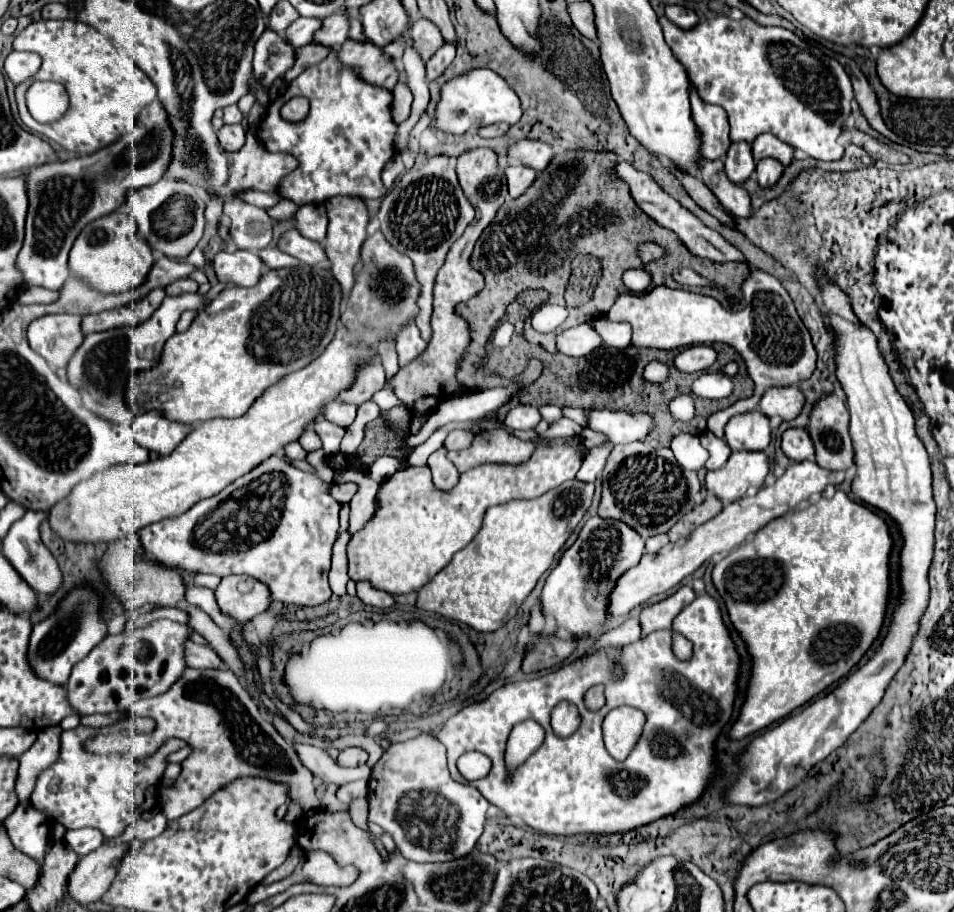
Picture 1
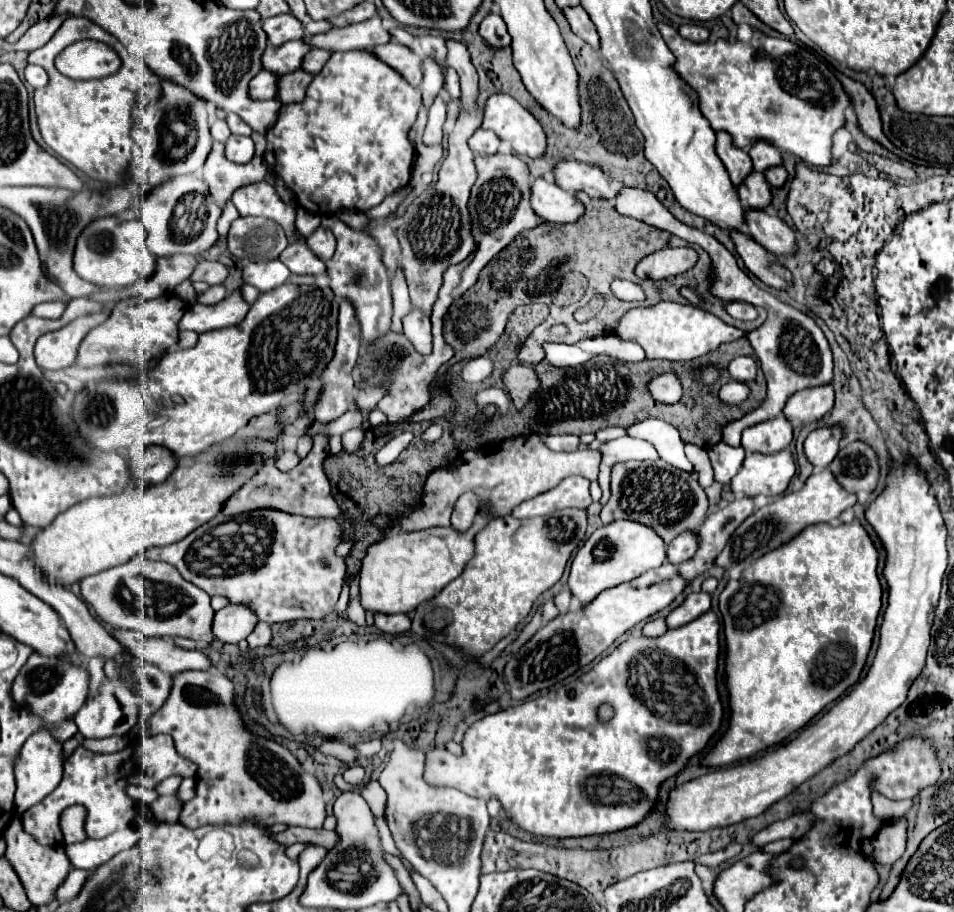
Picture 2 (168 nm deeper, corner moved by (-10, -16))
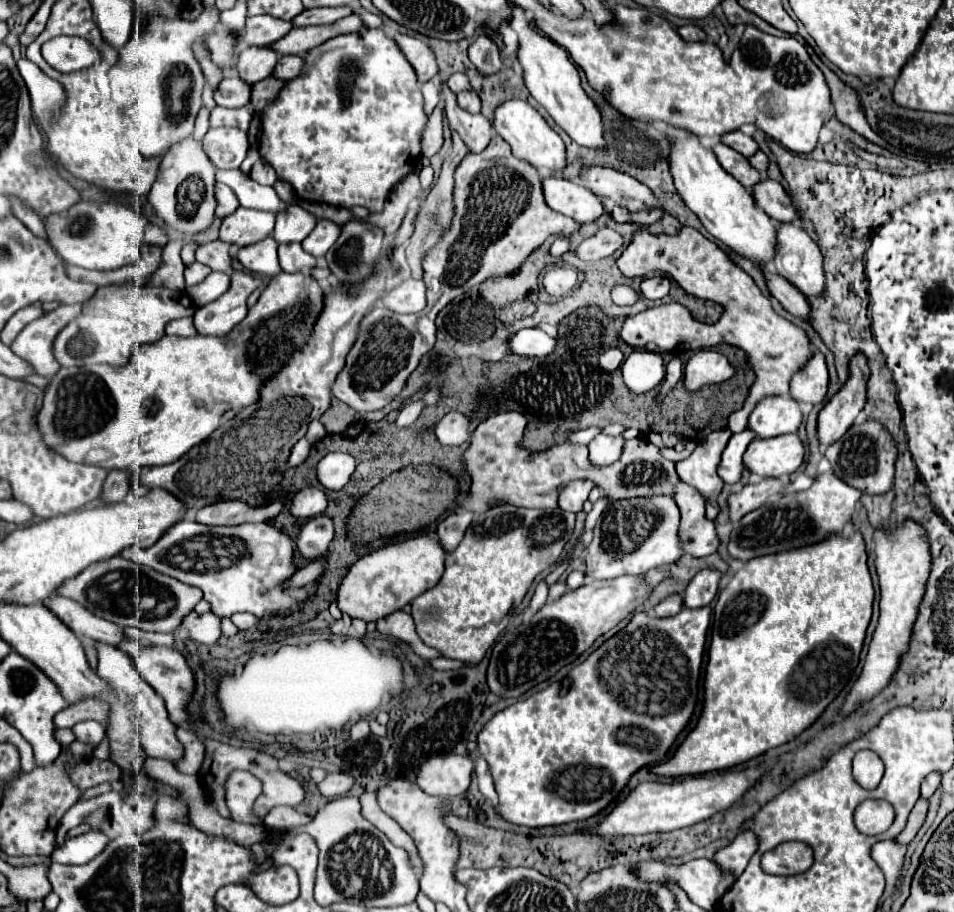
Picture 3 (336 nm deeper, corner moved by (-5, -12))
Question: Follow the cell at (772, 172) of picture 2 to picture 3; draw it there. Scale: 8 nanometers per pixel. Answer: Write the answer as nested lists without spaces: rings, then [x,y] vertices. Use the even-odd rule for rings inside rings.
[[[758,150],[754,156],[750,156],[748,158],[748,162],[762,174],[762,178],[766,178],[766,168],[768,168],[768,156],[762,152],[762,150]]]

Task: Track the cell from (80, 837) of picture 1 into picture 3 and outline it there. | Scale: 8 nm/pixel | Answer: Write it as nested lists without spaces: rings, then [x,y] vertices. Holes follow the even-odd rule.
[[[84,832],[74,838],[66,838],[64,846],[58,848],[52,854],[52,862],[62,862],[62,864],[86,864],[94,856],[98,856],[108,844],[108,836],[102,832]]]

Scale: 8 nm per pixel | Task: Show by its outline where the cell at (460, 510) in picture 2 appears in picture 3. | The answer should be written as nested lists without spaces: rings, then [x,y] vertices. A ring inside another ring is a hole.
[[[456,512],[456,514],[450,514],[446,520],[442,520],[438,524],[438,530],[436,530],[436,536],[438,536],[438,542],[442,544],[442,548],[446,552],[454,552],[454,548],[460,544],[466,528],[470,526],[472,522],[472,512]]]

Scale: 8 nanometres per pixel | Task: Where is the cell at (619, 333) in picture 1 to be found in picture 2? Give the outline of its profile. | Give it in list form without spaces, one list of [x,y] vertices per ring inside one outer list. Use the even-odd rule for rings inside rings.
[[[607,334],[607,336],[581,340],[577,346],[587,352],[605,354],[605,356],[611,356],[621,362],[645,360],[645,352],[639,344],[635,344],[635,340],[623,340],[623,338],[619,338],[619,334]]]

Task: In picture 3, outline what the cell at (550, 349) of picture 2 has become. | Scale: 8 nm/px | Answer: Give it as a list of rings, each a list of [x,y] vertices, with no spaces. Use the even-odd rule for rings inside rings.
[[[522,328],[508,342],[508,350],[518,356],[548,356],[554,352],[554,348],[554,338],[538,328]]]

